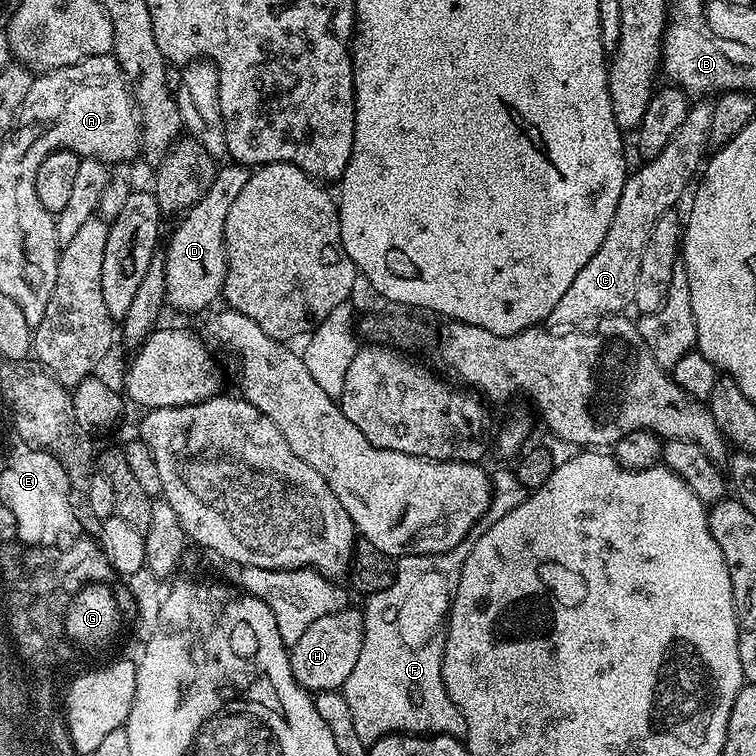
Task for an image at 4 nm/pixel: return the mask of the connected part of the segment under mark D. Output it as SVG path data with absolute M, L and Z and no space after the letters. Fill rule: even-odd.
M228 162L225 168L224 165L217 167L210 190L206 190L203 198L179 217L180 225L173 230L168 249L162 252L166 278L164 298L169 309L200 312L203 308L211 309L211 304L221 299L225 270L228 269L228 259L224 253L226 214L230 214L230 206L234 198L238 198L238 190L246 186L249 175L249 169L243 164Z

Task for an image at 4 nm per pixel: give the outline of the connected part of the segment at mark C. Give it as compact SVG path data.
M693 103L688 109L682 126L678 126L678 130L674 130L674 138L670 138L670 142L666 142L666 146L662 146L662 150L657 156L645 159L644 165L637 172L635 169L629 175L628 181L622 186L622 198L618 198L618 210L614 210L614 222L610 222L610 226L606 230L606 238L602 238L602 246L598 246L598 254L594 254L594 258L590 258L590 262L586 262L586 266L582 266L582 270L578 270L578 278L574 278L574 282L570 282L570 290L566 290L566 294L562 294L562 298L558 298L558 306L554 306L554 310L547 318L549 325L580 326L585 322L595 321L601 316L623 313L624 307L632 304L634 286L638 282L638 266L642 266L642 250L646 250L650 230L654 230L654 222L658 222L658 218L662 218L662 214L673 211L677 207L676 203L683 198L684 191L686 191L686 196L690 185L697 179L702 168L702 161L706 156L704 150L707 147L709 149L710 146L708 135L713 118L714 110L711 103Z

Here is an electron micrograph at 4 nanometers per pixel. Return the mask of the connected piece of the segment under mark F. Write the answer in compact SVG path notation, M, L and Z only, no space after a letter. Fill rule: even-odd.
M467 539L449 552L435 552L425 556L405 554L395 561L390 587L363 601L362 650L358 650L358 662L354 662L354 670L350 670L350 678L346 678L342 693L350 708L354 730L358 730L358 738L362 738L364 744L370 746L384 736L411 733L412 724L417 724L420 730L434 730L438 736L463 738L466 734L466 718L462 718L462 710L458 710L450 694L446 694L442 658L448 609L452 607L462 566L471 549L472 540Z

